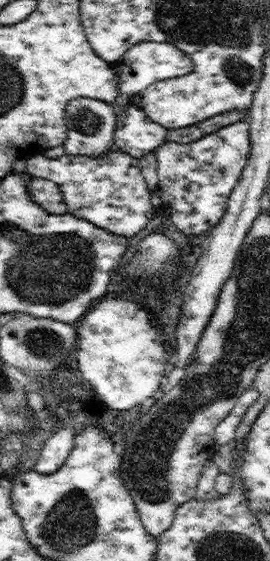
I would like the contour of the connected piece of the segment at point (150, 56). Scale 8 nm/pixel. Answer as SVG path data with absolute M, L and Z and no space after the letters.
M151 40L131 47L117 62L112 64L118 72L120 90L113 105L115 109L126 107L126 105L132 103L131 98L135 94L140 94L156 82L188 75L192 73L194 67L193 61L188 58L184 51L179 50L176 45Z

